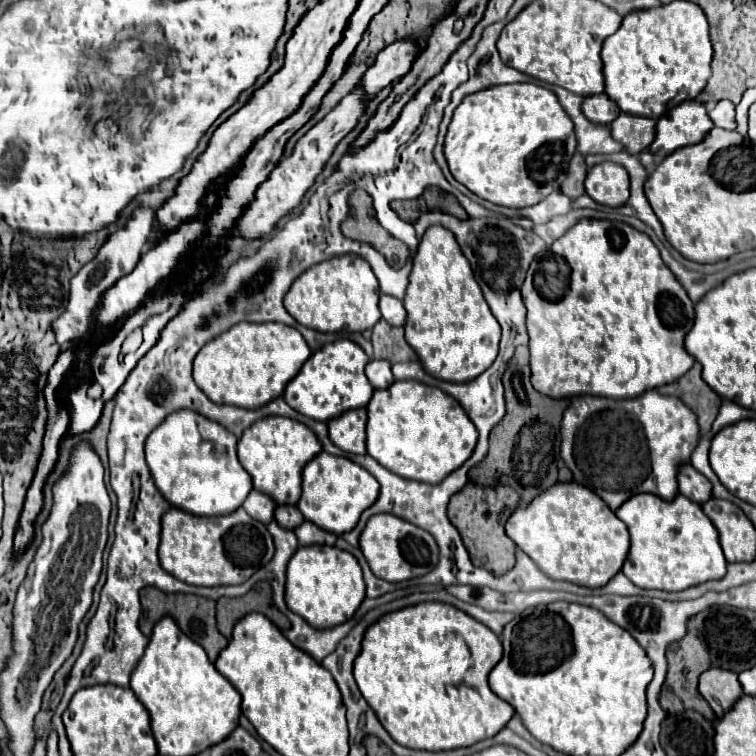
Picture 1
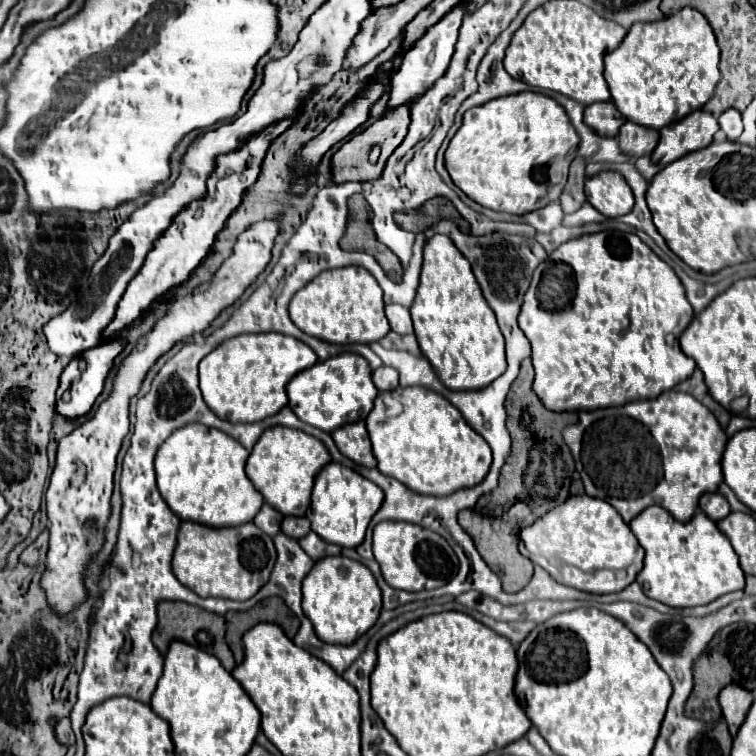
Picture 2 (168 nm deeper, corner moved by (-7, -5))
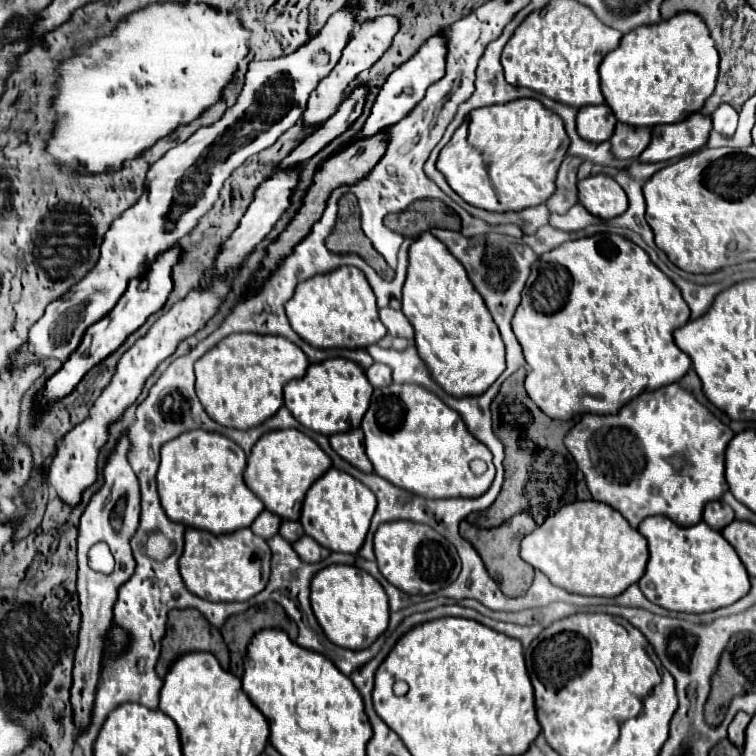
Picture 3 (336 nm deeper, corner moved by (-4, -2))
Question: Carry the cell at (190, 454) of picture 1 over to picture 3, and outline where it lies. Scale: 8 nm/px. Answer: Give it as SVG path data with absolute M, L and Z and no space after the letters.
M193 429L167 441L161 447L157 487L169 519L185 523L187 527L211 531L213 535L249 527L263 511L263 503L243 481L245 463L247 457L243 449L219 433Z

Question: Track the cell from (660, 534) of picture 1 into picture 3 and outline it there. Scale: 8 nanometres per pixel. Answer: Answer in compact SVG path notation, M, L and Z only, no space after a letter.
M653 515L641 521L639 533L649 543L649 563L639 581L649 601L669 611L705 613L731 605L747 595L749 575L721 531L715 531L703 521L691 527L679 527L665 515Z

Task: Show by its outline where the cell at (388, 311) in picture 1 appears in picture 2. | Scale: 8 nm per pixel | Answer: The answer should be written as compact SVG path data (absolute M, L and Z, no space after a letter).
M388 304L386 306L386 318L390 322L390 328L398 334L410 334L414 332L412 330L412 318L410 318L410 312L400 306L400 304Z

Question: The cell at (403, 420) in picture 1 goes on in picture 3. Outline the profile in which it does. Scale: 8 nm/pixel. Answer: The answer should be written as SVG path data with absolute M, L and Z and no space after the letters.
M393 383L385 389L375 389L371 405L361 421L361 429L365 433L365 453L375 467L375 473L421 497L479 497L483 491L487 491L491 479L495 477L491 451L487 451L487 447L467 431L455 409L447 407L437 395L421 385Z

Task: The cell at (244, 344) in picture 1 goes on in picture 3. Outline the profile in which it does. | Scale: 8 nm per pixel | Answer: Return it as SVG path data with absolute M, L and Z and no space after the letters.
M235 333L219 341L211 351L207 351L197 363L195 363L195 391L205 407L207 415L215 419L217 423L225 427L235 429L251 429L283 407L283 387L291 379L303 377L309 367L307 355L291 341L287 341L281 335L259 335L259 333Z

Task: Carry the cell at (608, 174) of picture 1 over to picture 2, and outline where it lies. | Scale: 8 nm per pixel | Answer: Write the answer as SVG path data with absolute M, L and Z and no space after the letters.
M600 172L586 180L584 194L588 202L604 216L618 218L632 210L634 194L622 174L618 172Z

